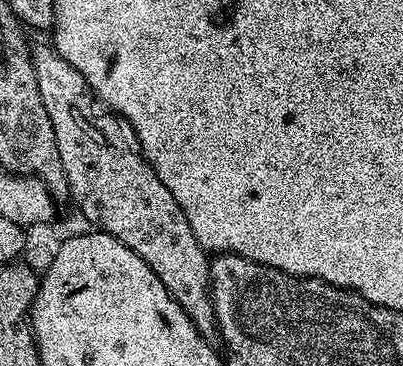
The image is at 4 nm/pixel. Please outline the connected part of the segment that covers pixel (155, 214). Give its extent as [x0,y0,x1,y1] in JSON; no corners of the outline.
[30,45,218,343]

